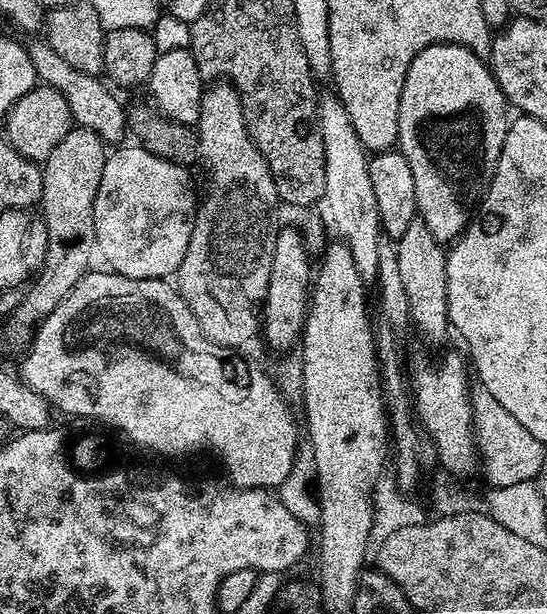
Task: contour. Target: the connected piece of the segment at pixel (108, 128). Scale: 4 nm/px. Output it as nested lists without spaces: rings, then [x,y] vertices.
[[[30,42],[27,50],[31,65],[35,65],[38,80],[46,87],[61,91],[63,97],[67,97],[67,105],[71,109],[71,117],[76,126],[93,131],[105,145],[117,145],[122,142],[121,134],[126,134],[127,131],[126,108],[121,108],[120,101],[112,95],[114,92],[98,76],[88,75],[67,65],[67,61],[63,61],[63,57],[59,57],[59,53],[55,53],[55,49],[51,49],[47,42]]]

